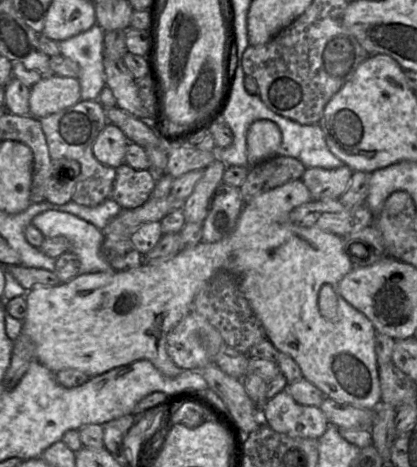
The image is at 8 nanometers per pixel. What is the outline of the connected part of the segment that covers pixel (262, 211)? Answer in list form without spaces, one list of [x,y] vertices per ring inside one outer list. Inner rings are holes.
[[[293,180],[244,204],[234,230],[218,242],[200,242],[195,247],[180,250],[170,259],[144,262],[134,269],[114,273],[83,273],[58,286],[28,290],[22,333],[32,340],[36,359],[53,373],[76,369],[94,377],[145,359],[160,373],[173,378],[183,370],[174,364],[167,353],[167,335],[192,311],[193,300],[205,283],[216,272],[225,270],[238,277],[240,290],[262,324],[266,338],[278,351],[289,355],[297,363],[305,379],[338,403],[376,410],[381,402],[375,352],[376,330],[363,313],[338,293],[337,288],[342,278],[354,267],[345,251],[344,238],[289,221],[293,209],[311,200],[311,193],[303,181]],[[324,284],[331,285],[337,297],[337,316],[332,320],[322,317],[318,308],[318,293]]]

